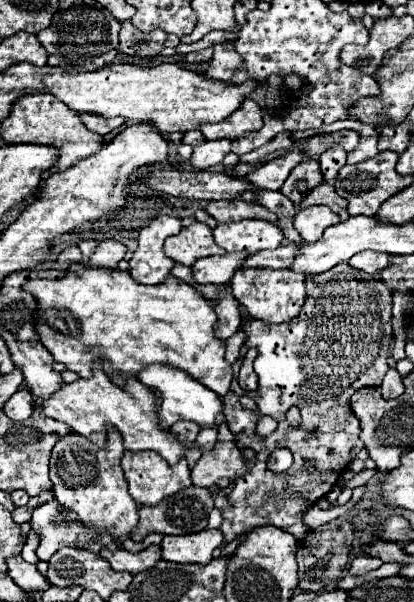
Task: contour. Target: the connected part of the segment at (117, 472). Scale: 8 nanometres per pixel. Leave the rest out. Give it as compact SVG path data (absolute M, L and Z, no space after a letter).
M106 426L106 444L96 446L84 436L70 432L62 436L50 456L50 480L54 498L68 510L74 510L90 528L104 528L116 540L128 538L128 532L138 524L138 504L128 494L128 484L120 468L120 458L124 452L122 436L114 426Z

